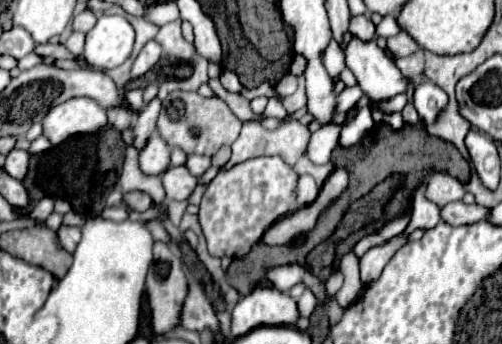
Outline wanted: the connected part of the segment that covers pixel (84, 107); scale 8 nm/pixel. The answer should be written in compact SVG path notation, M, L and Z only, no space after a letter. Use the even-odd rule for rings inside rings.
M75 97L57 107L53 107L43 119L43 135L53 143L61 145L71 135L95 133L107 123L105 109L93 99Z

